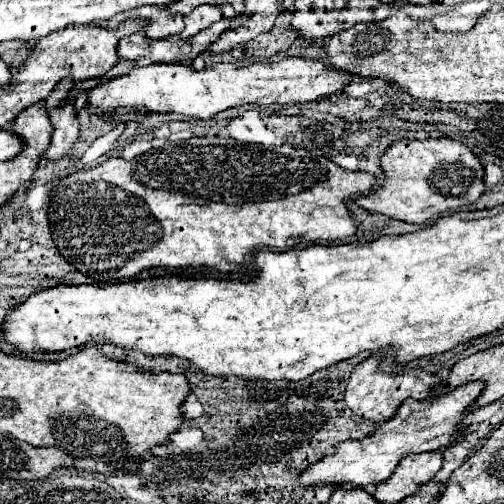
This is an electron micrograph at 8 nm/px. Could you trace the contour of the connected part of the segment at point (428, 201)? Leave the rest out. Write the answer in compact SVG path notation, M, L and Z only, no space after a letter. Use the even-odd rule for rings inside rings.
M453 139L393 141L385 149L381 165L385 169L383 183L353 201L369 213L381 213L397 221L421 225L439 213L475 203L485 191L483 165L463 143Z

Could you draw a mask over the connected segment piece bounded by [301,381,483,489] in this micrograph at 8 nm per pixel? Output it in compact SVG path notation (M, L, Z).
M471 381L443 397L425 401L407 399L397 411L397 415L391 421L385 421L373 435L359 441L339 443L335 455L329 455L319 463L311 465L307 471L303 471L301 483L343 483L343 487L363 489L367 489L369 485L383 483L405 455L449 449L457 441L457 435L463 431L463 419L467 417L471 405L477 401L481 391L483 381Z

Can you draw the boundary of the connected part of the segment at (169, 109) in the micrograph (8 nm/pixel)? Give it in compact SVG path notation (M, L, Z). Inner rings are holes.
M287 57L277 63L255 63L249 67L237 69L229 63L213 65L205 71L193 71L187 65L169 63L169 65L147 65L133 67L127 75L105 81L103 85L89 91L89 103L103 111L117 107L129 109L147 109L155 113L181 113L199 119L211 119L219 111L225 111L243 103L307 103L321 97L335 95L347 87L351 81L349 73L331 69L321 61Z

